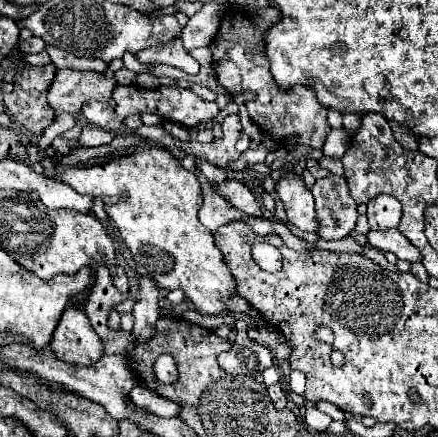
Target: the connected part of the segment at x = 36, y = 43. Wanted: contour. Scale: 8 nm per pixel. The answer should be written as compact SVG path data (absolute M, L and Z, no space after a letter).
M33 36L33 38L21 42L21 50L23 50L25 54L37 54L37 52L43 52L45 46L47 46L47 42L41 40L41 38L37 38L37 36Z

